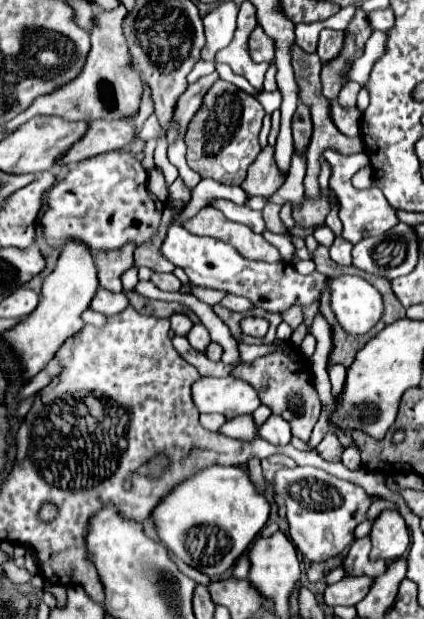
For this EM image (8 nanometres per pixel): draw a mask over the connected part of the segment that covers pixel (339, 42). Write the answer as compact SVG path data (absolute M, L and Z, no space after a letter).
M331 28L321 30L321 44L317 54L323 64L339 56L339 52L343 50L343 38L345 38L345 30L331 30Z

